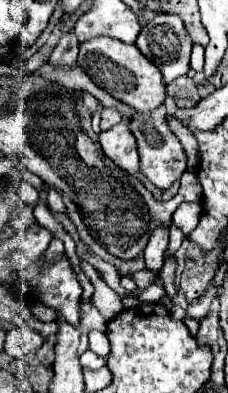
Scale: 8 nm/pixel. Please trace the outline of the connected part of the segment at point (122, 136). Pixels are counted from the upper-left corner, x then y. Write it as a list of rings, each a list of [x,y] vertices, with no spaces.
[[[125,122],[115,124],[115,128],[109,128],[107,132],[99,134],[99,144],[107,158],[111,158],[119,168],[135,174],[139,172],[139,154],[135,136],[131,134],[129,126]]]

